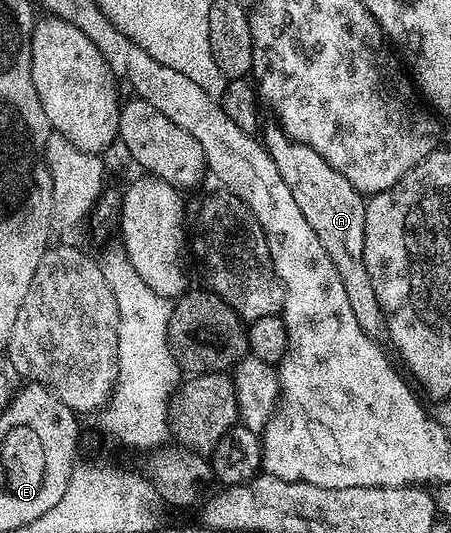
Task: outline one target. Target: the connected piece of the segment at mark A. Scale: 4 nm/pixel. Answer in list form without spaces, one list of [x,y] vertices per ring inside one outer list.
[[[271,124],[267,128],[264,145],[276,168],[280,168],[280,176],[284,176],[284,184],[288,184],[300,212],[304,212],[304,220],[308,220],[316,236],[320,236],[320,244],[324,244],[324,252],[328,252],[336,268],[336,276],[340,276],[340,284],[344,284],[344,292],[348,295],[348,304],[352,304],[352,312],[356,312],[356,320],[366,334],[381,335],[386,317],[376,300],[372,276],[368,276],[368,268],[364,264],[364,196],[344,175],[332,168],[332,164],[328,164],[328,160],[320,156],[320,152],[316,152],[308,144],[289,138],[281,126]]]

